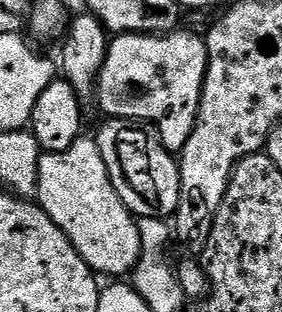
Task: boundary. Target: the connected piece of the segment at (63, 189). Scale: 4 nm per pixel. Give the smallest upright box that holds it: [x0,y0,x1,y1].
[36,136,141,275]

